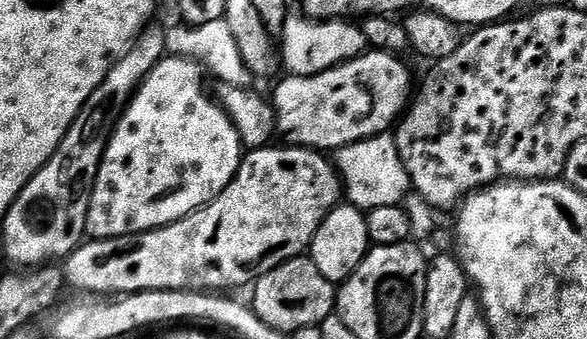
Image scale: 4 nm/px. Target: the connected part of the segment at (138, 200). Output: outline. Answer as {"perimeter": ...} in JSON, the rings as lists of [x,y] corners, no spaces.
{"perimeter":[[[166,54],[160,62],[150,70],[145,76],[145,82],[138,86],[133,94],[133,99],[125,107],[125,113],[119,118],[117,127],[114,128],[112,136],[109,137],[109,145],[105,148],[105,153],[101,159],[101,165],[95,178],[93,193],[89,199],[89,213],[87,214],[86,233],[94,240],[106,240],[107,238],[119,238],[120,236],[134,236],[136,232],[150,232],[152,228],[162,228],[168,224],[173,224],[177,220],[182,220],[185,216],[190,216],[192,212],[197,212],[210,204],[215,197],[224,190],[235,178],[243,159],[243,147],[237,128],[231,117],[218,104],[217,100],[205,89],[206,73],[198,61],[188,56],[171,56]]]}

